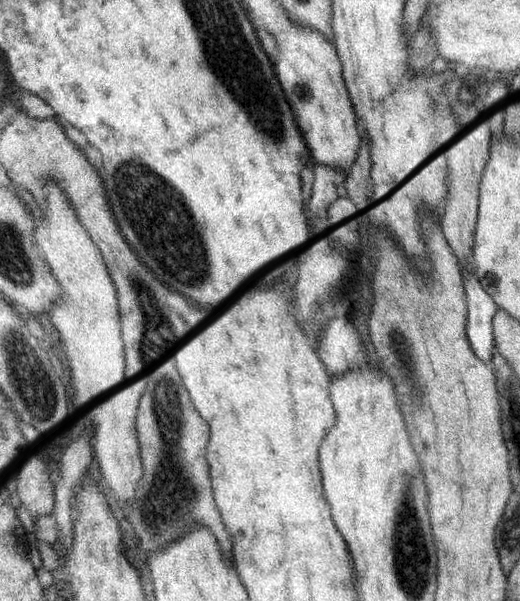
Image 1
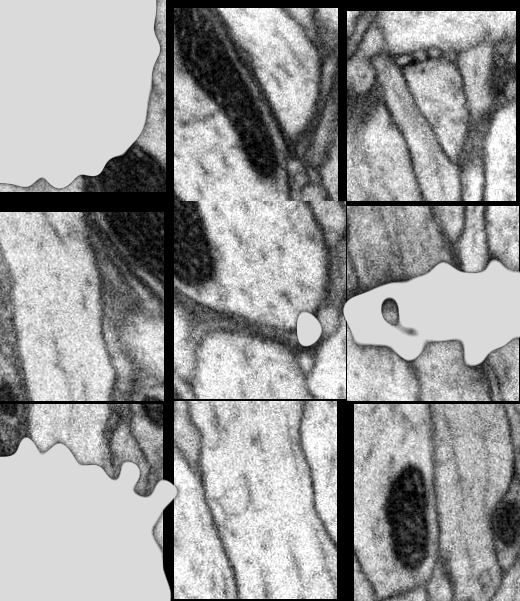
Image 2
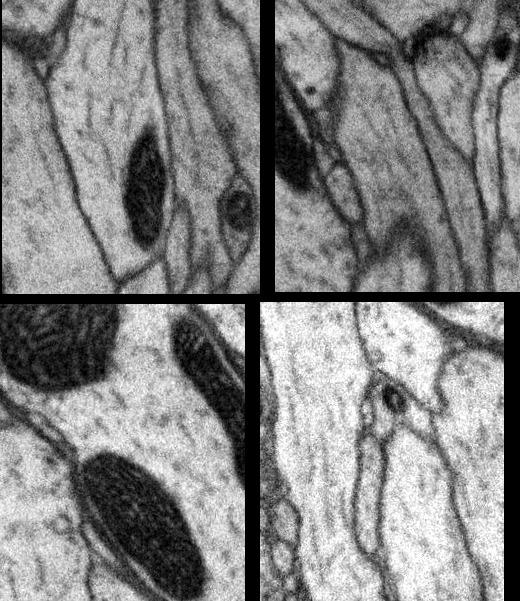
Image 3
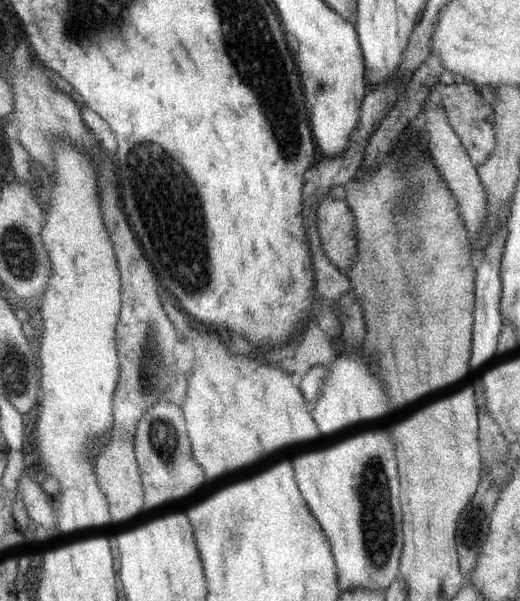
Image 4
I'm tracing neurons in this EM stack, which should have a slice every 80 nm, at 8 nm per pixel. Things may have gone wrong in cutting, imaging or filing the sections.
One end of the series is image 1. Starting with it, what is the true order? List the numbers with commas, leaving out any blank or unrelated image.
1, 4, 2, 3

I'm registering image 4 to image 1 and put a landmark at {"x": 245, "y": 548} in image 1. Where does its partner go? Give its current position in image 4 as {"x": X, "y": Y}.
{"x": 210, "y": 539}

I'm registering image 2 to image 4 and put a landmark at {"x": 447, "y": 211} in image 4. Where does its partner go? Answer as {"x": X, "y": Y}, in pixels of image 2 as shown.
{"x": 426, "y": 196}

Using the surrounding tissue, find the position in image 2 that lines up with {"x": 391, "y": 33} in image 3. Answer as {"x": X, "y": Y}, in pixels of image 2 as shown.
{"x": 374, "y": 46}

